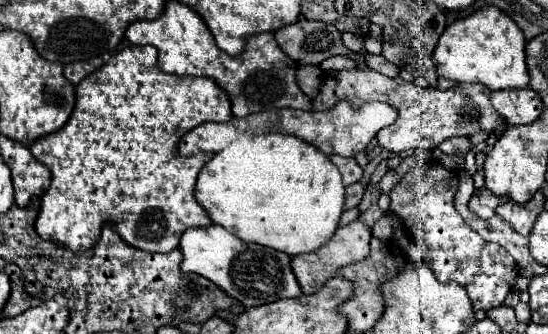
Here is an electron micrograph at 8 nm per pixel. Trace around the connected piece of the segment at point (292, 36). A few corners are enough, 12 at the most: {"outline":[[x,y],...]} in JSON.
{"outline":[[299,17],[273,35],[301,65],[333,55],[365,63],[343,45],[337,27]]}

